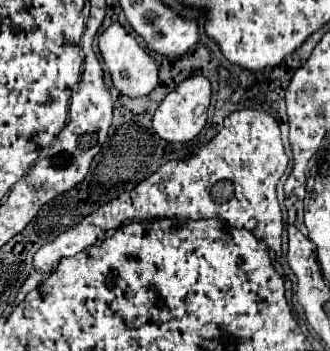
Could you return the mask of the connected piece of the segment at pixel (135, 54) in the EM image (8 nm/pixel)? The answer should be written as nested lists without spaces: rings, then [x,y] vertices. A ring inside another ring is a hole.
[[[114,22],[112,26],[108,26],[102,34],[100,34],[100,42],[98,42],[100,54],[112,74],[112,82],[114,86],[126,94],[126,96],[146,96],[150,94],[156,84],[158,84],[158,64],[154,62],[154,58],[150,58],[150,54],[136,42],[134,36],[130,36],[126,32],[126,28],[118,22]]]

